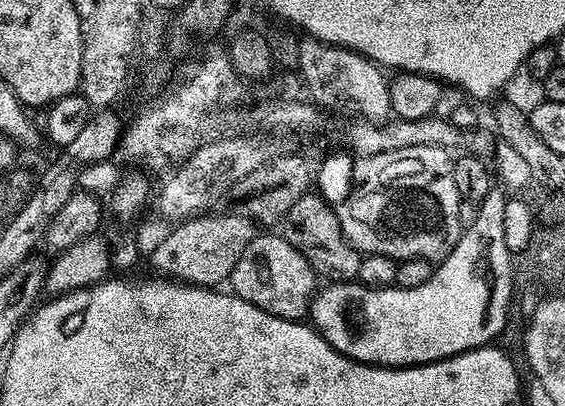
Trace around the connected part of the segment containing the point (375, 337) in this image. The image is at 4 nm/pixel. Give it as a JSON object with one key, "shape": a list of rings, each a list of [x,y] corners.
{"shape":[[[494,187],[486,195],[486,199],[479,202],[476,218],[472,221],[472,226],[465,228],[460,235],[460,242],[450,251],[450,255],[445,261],[439,262],[433,268],[430,279],[422,283],[422,287],[410,287],[409,289],[398,289],[395,287],[369,287],[360,284],[359,281],[334,281],[324,286],[312,298],[310,306],[310,321],[316,332],[321,333],[332,348],[338,353],[345,353],[351,361],[359,361],[361,365],[379,365],[381,367],[407,367],[410,365],[428,365],[431,361],[444,361],[447,357],[456,357],[459,353],[469,353],[472,349],[479,349],[487,346],[504,329],[504,324],[508,321],[508,304],[512,301],[512,289],[514,290],[514,268],[512,269],[513,254],[509,253],[506,247],[506,238],[502,228],[502,219],[506,212],[506,203],[509,198],[503,193],[505,190]]]}

